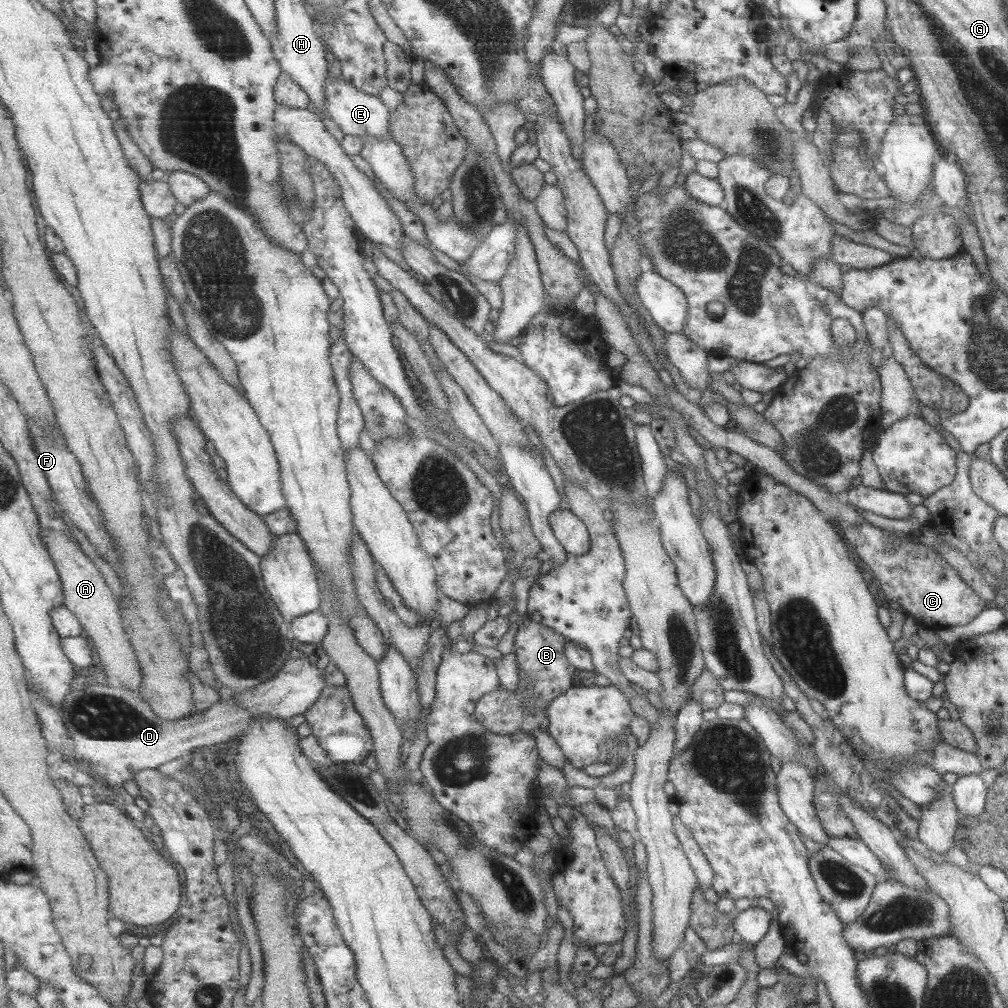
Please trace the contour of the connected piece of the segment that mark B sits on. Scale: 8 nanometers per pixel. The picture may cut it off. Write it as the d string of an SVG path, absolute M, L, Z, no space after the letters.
M526 618L516 634L513 651L517 653L523 674L518 690L508 690L502 684L498 690L488 692L477 707L477 714L488 730L502 737L515 737L520 731L535 734L540 728L550 730L550 715L546 713L546 708L576 686L574 678L578 669L568 659L568 640L567 636L556 632L555 628Z

